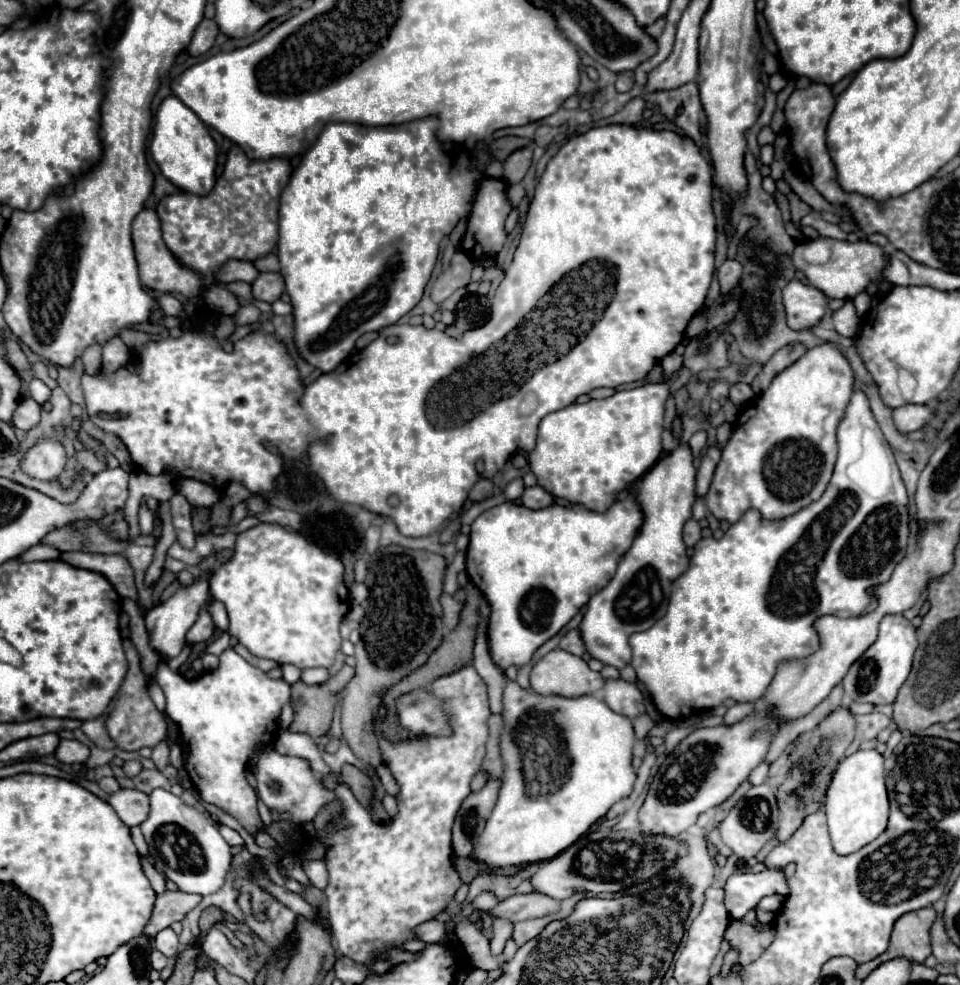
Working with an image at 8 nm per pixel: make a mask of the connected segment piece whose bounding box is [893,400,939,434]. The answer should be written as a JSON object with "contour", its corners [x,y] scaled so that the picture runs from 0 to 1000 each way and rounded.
{"contour":[[[974,406],[972,410],[961,410],[961,412],[945,410],[941,414],[932,414],[930,416],[932,435],[941,441],[961,435],[961,430],[966,430],[966,422],[970,422],[970,418],[974,418],[974,410],[978,410],[978,408]]]}

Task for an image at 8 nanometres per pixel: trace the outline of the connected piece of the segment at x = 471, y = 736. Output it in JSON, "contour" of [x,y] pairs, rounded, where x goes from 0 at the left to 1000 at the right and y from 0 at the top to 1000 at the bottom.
{"contour":[[[491,674],[455,688],[449,694],[449,703],[461,709],[464,719],[472,727],[472,745],[466,749],[430,749],[416,755],[405,755],[395,749],[399,759],[399,774],[407,780],[411,792],[418,798],[414,808],[416,826],[405,837],[386,835],[377,823],[378,818],[370,810],[360,796],[351,796],[349,806],[357,812],[357,824],[341,841],[341,867],[339,877],[343,883],[341,908],[341,936],[351,954],[351,964],[370,977],[384,979],[386,966],[393,962],[416,960],[428,952],[428,942],[439,936],[457,930],[468,912],[472,912],[480,893],[470,879],[470,839],[480,814],[491,806],[491,792],[501,782],[505,770],[505,757],[509,749],[507,731],[511,727],[507,696]]]}

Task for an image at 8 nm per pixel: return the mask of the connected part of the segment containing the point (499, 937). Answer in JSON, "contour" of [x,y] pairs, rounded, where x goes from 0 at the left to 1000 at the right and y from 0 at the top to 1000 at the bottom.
{"contour":[[[511,930],[514,932],[514,952],[511,952],[511,966],[514,969],[522,969],[526,962],[526,956],[532,952],[534,948],[534,940],[530,934],[522,932],[522,930]]]}

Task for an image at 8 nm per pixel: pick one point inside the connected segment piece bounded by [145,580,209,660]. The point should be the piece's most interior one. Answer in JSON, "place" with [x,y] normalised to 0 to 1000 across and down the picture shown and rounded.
{"place":[174,634]}

